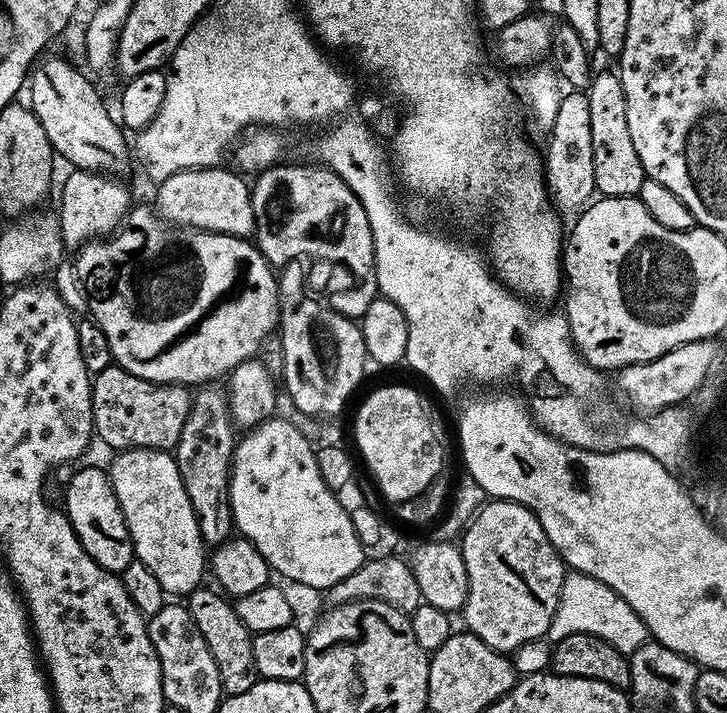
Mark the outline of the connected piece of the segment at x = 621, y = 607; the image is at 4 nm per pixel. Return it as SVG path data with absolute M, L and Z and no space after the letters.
M569 571L546 636L549 641L555 642L579 632L596 635L625 654L636 652L649 639L648 627L642 622L642 618L638 618L635 610L613 588L593 576Z

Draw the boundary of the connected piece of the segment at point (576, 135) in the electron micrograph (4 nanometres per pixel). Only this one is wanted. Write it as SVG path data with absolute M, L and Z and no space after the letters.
M587 91L563 93L558 114L550 129L548 153L542 156L542 171L552 207L564 222L575 222L597 195L594 182L594 141L590 131L590 102Z

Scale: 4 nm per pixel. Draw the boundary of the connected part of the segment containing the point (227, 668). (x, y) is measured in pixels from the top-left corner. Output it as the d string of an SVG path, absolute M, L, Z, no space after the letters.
M197 590L187 597L188 612L194 618L206 646L210 646L210 654L214 654L214 662L218 666L224 696L246 694L246 690L250 690L250 686L258 682L252 645L254 633L248 629L246 622L242 622L233 601L227 595L219 591L216 591L217 593L204 591Z

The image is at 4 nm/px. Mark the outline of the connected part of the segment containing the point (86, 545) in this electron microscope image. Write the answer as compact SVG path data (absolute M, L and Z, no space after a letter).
M76 468L70 482L63 489L64 505L62 511L67 516L78 542L82 542L82 550L111 572L122 574L126 566L136 559L134 542L130 538L130 530L126 526L126 518L122 514L122 506L118 506L118 498L114 494L112 480L107 471L100 468Z

